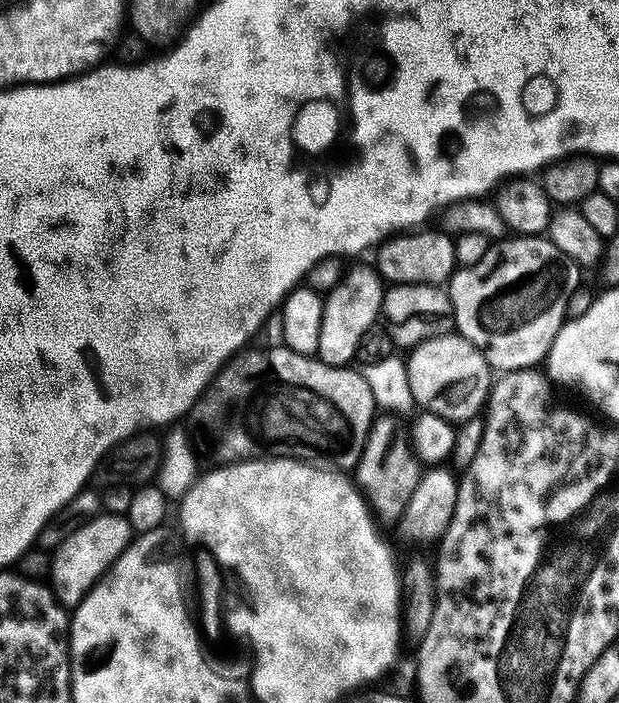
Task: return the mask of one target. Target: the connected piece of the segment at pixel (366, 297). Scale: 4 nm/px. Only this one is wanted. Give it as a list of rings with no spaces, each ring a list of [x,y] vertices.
[[[375,267],[352,268],[345,271],[343,279],[332,292],[324,296],[322,335],[318,338],[316,356],[324,364],[348,366],[356,360],[358,342],[366,330],[370,330],[381,319],[380,307],[386,291],[385,281]]]

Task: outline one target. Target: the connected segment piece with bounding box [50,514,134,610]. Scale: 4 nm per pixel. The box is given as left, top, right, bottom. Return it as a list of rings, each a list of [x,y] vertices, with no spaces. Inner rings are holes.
[[[101,514],[90,522],[80,524],[51,553],[50,587],[56,602],[65,609],[75,610],[90,594],[94,585],[108,575],[112,563],[124,553],[134,539],[134,531],[127,515]]]

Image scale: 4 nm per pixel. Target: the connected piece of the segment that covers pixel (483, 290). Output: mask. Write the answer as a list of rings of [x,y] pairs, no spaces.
[[[513,235],[511,238],[504,238],[499,242],[493,243],[486,250],[486,255],[478,262],[474,262],[474,266],[466,266],[465,268],[457,267],[452,274],[452,279],[446,285],[448,297],[452,299],[452,318],[454,321],[455,331],[460,331],[466,339],[469,340],[471,347],[475,351],[480,352],[486,358],[488,367],[493,370],[499,370],[501,373],[516,372],[520,368],[535,369],[536,363],[543,361],[548,355],[550,346],[554,342],[554,338],[558,334],[558,330],[563,326],[564,321],[568,315],[568,303],[570,302],[570,294],[574,294],[576,288],[581,287],[582,280],[581,269],[574,261],[562,250],[558,250],[557,246],[552,244],[548,238],[543,235],[539,236],[520,236]]]

